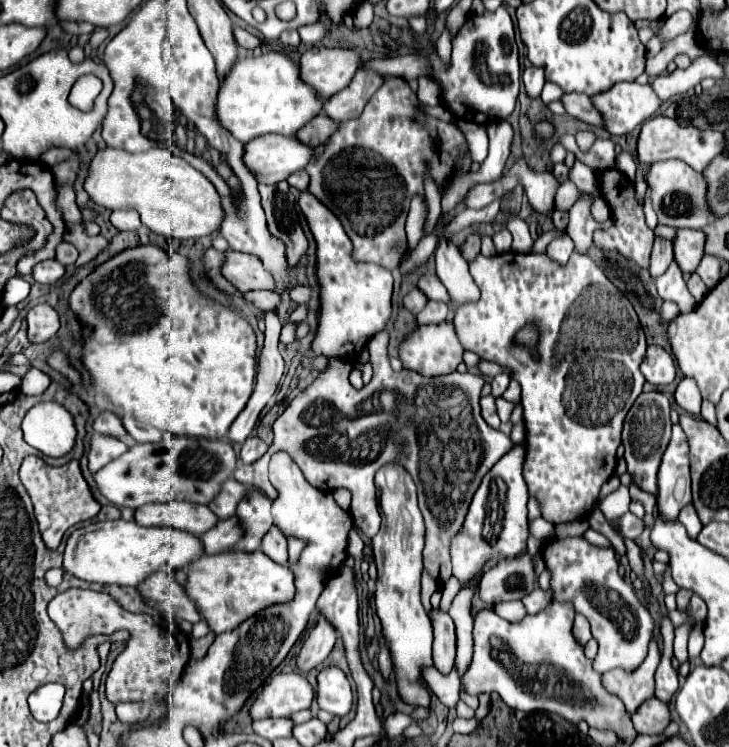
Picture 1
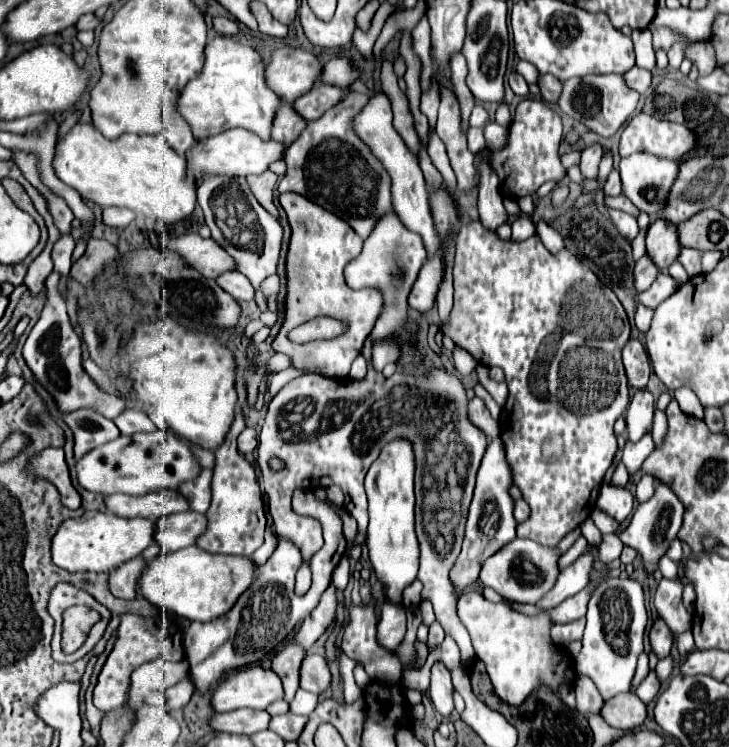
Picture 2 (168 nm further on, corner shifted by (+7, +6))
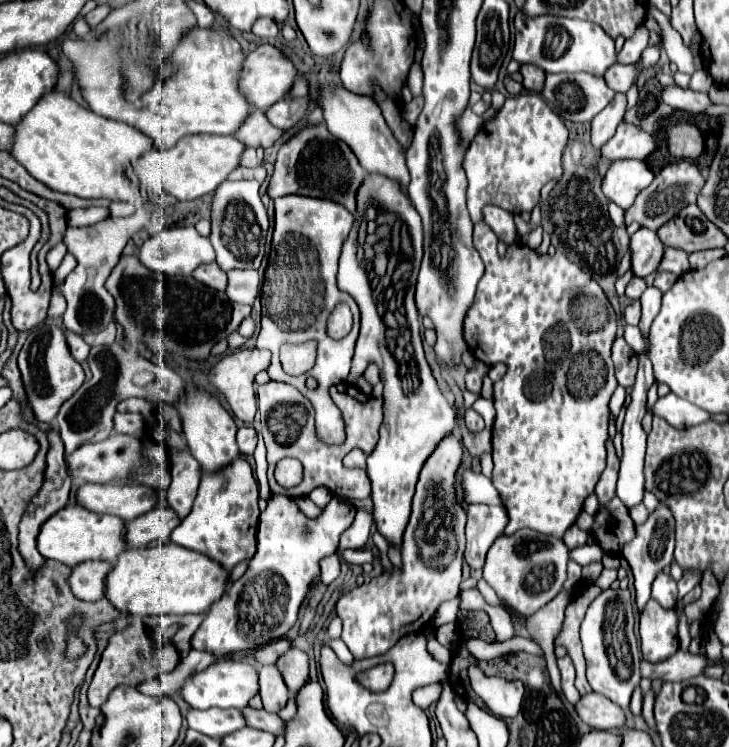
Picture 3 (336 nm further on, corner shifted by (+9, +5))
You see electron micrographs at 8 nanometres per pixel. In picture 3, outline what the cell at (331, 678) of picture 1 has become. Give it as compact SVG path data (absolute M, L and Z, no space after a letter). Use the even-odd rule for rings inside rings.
M291 648L289 652L285 652L285 656L281 656L277 666L281 668L281 674L285 676L285 684L291 694L299 692L309 682L309 656L307 656L307 652Z

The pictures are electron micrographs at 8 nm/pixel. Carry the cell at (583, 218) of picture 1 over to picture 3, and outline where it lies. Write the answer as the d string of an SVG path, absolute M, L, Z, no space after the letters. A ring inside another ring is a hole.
M617 94L617 100L613 100L613 104L609 104L609 108L601 110L593 118L593 122L591 122L591 144L595 150L599 150L609 140L609 136L615 134L615 128L623 120L625 104L627 104L625 94Z

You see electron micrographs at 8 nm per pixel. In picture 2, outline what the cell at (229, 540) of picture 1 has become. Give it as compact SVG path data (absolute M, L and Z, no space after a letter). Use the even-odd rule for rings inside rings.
M181 511L177 515L167 515L157 521L155 539L165 551L177 551L195 545L195 539L203 533L205 525L205 515L195 511Z

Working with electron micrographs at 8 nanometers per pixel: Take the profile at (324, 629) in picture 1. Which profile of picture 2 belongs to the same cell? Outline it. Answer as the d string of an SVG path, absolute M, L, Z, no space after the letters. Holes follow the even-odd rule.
M297 645L283 647L273 659L271 659L271 669L281 677L283 681L283 699L291 701L295 691L299 689L299 667L303 661L305 651Z

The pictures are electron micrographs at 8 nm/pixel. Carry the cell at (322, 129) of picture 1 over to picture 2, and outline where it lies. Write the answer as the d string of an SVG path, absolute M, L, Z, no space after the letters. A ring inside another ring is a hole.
M281 103L279 111L275 113L275 123L273 123L273 129L271 129L271 139L279 141L279 143L285 143L285 145L291 145L301 135L305 125L307 125L307 121L301 119L295 113L291 103Z

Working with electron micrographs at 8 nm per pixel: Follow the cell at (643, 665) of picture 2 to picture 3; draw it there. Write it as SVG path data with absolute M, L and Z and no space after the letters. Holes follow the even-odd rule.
M677 650L669 660L661 664L649 664L641 662L641 676L643 678L663 678L665 682L683 682L693 676L699 676L709 666L709 660L705 654L693 654Z

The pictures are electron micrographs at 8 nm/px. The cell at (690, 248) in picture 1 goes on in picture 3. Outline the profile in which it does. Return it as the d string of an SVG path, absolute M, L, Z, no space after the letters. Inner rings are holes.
M639 228L631 236L629 248L631 248L631 270L635 276L641 276L641 278L653 274L659 268L661 256L665 252L665 246L659 240L657 232L649 228Z

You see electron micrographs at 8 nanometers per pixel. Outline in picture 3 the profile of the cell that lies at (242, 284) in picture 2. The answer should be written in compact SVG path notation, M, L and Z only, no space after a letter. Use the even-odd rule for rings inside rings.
M215 262L213 264L205 264L205 268L197 268L197 272L193 274L199 282L215 288L215 290L225 290L227 288L227 272L223 272Z

